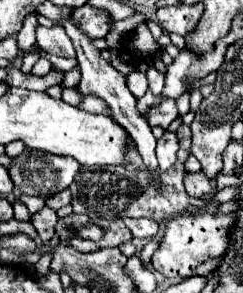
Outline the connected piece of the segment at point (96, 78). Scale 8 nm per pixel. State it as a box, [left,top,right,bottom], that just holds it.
[59,18,159,174]

